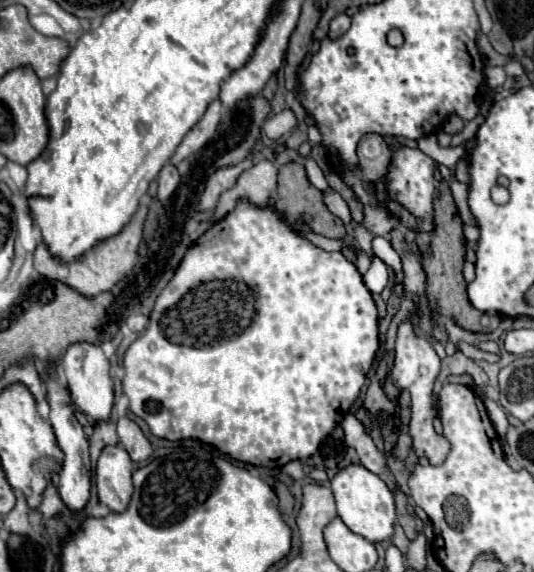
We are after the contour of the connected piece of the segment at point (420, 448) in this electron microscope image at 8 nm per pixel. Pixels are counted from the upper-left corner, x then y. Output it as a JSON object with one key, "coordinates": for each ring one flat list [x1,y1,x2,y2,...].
{"coordinates":[[413,297,413,303,417,305,417,315,405,319,399,329,397,329,397,337,395,337,395,359,393,359,393,367,389,367,387,375,379,381,381,385,385,385,387,381,391,381,399,391,407,391,411,395,411,421,409,421,409,435,413,439,413,451,415,455,421,459,425,457,431,465,441,465,451,449,449,441,443,435,437,435,433,429,433,419,437,417,435,405,433,405,433,385,435,379,441,371,441,359,437,357,431,341,423,335,415,333,415,327,419,327,419,297]]}

